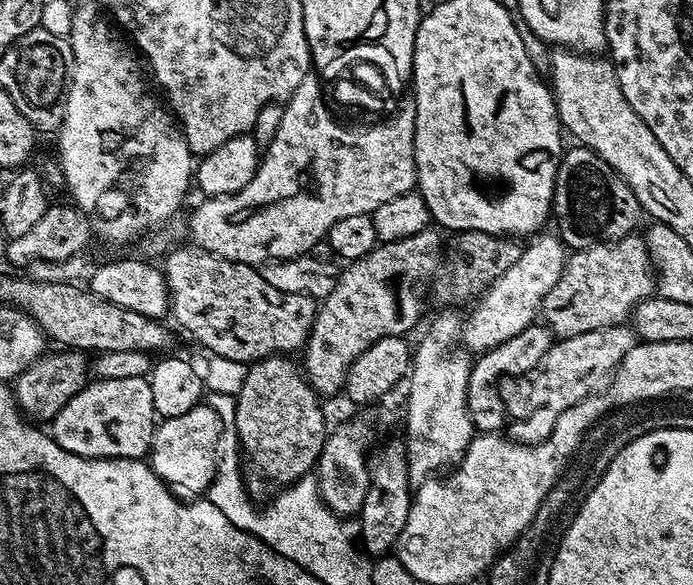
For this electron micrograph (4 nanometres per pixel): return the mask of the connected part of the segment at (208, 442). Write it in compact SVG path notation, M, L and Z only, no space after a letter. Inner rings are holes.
M206 402L195 404L186 414L161 419L152 436L150 463L154 474L177 493L189 492L196 498L207 493L216 476L220 454L220 435L224 433L218 414Z

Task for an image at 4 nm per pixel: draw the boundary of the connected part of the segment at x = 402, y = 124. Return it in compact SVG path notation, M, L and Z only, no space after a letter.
M310 74L306 78L302 78L298 90L294 90L294 94L283 105L283 109L284 113L280 119L278 134L274 134L274 142L270 142L270 146L263 153L260 169L254 174L250 186L242 186L242 190L238 190L229 196L210 196L201 199L201 204L193 210L192 217L188 220L188 236L193 240L189 241L199 251L209 252L211 256L221 256L223 260L236 260L240 264L251 264L253 266L267 264L273 260L289 260L295 256L307 254L316 242L325 239L330 226L334 226L334 222L338 222L342 218L350 218L350 214L369 215L374 210L378 210L378 206L382 206L382 202L390 202L390 198L398 198L398 194L406 194L416 188L416 163L414 162L415 99L408 98L408 100L402 101L396 116L390 117L385 124L376 124L373 128L360 128L355 132L352 128L343 128L340 125L343 123L333 117L332 110L326 103L321 77L316 74Z

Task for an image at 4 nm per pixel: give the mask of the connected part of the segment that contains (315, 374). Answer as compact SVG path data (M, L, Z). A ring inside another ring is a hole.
M429 226L425 232L414 234L414 238L402 238L398 242L389 244L380 242L370 254L360 260L353 260L348 268L339 273L334 290L319 305L316 321L311 334L302 349L302 371L308 380L309 386L316 392L317 397L341 395L344 392L344 383L348 377L350 366L362 350L370 350L374 342L387 336L404 336L420 320L420 300L414 293L429 280L437 275L442 264L440 252L441 233L435 227ZM392 280L408 280L408 288L404 284L395 284Z

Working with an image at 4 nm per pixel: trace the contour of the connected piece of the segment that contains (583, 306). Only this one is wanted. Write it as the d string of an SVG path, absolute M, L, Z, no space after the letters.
M639 235L624 236L611 244L596 244L592 248L573 251L565 259L564 269L554 282L546 298L540 303L539 319L551 330L553 337L565 340L574 334L590 334L590 330L614 328L625 323L632 309L648 299L654 292L654 269L644 250L644 241Z

